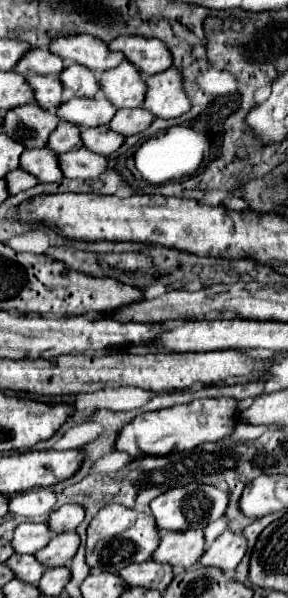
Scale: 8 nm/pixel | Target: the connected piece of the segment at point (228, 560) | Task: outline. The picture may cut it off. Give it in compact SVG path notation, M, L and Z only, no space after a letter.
M228 530L206 548L206 552L200 558L200 564L202 566L218 566L226 574L234 574L236 566L240 564L240 560L246 554L246 550L248 550L248 542L246 542L244 534Z

